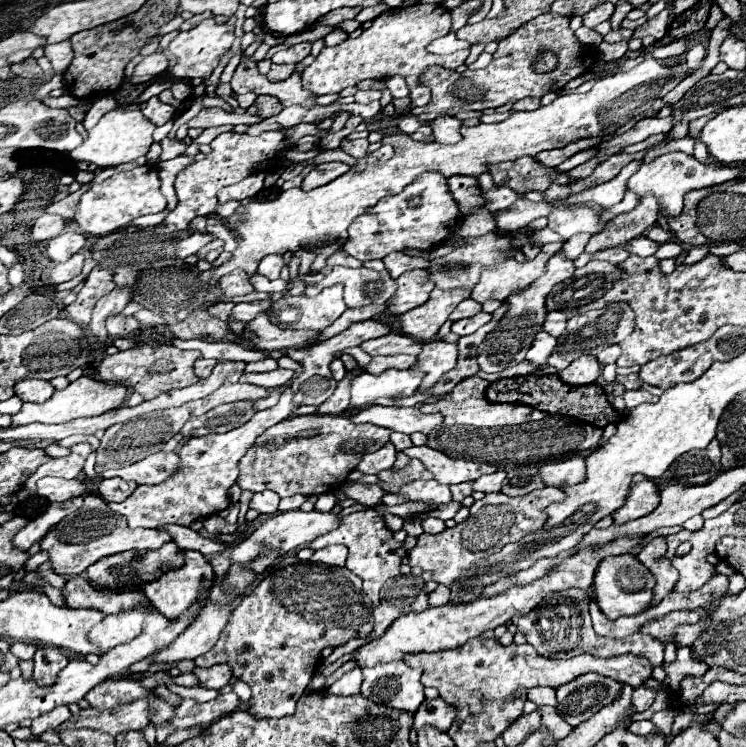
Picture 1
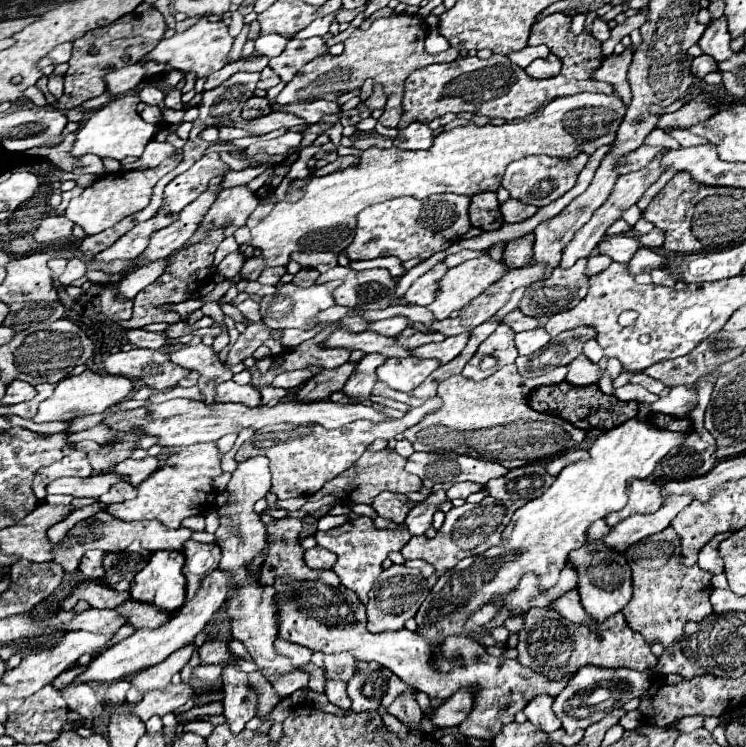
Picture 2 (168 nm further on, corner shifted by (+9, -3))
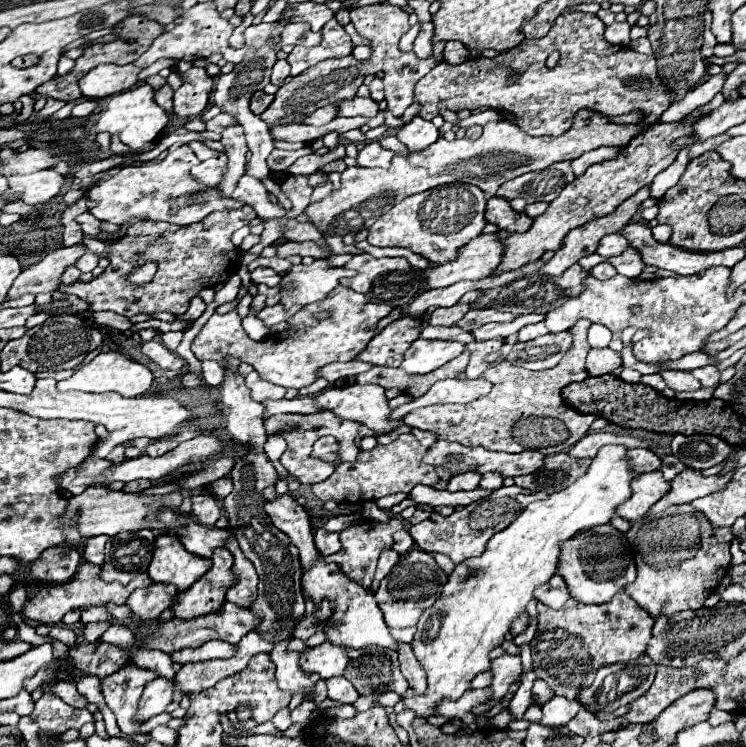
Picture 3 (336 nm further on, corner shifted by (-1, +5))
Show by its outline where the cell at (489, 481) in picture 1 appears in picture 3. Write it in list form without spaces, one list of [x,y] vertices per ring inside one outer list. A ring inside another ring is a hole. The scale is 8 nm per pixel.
[[[464,472],[464,474],[456,474],[450,482],[448,482],[448,490],[450,492],[458,492],[458,490],[474,490],[478,488],[482,476],[478,472]]]

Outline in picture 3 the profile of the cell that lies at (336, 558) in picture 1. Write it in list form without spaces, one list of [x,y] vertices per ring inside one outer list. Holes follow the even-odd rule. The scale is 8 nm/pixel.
[[[320,528],[316,534],[314,534],[314,542],[316,542],[316,548],[322,556],[330,556],[330,554],[336,554],[342,546],[340,546],[340,534],[338,532],[328,532],[324,528]]]

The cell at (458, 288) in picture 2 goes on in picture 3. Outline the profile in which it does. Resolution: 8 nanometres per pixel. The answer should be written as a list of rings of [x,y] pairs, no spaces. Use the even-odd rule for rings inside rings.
[[[684,118],[680,122],[652,124],[648,130],[644,130],[636,138],[632,138],[632,142],[626,148],[622,148],[616,158],[600,162],[600,164],[592,164],[584,176],[578,176],[574,182],[570,182],[562,190],[562,194],[554,202],[550,202],[548,210],[542,216],[534,218],[534,224],[528,232],[524,232],[524,234],[498,232],[502,236],[502,242],[506,244],[506,254],[504,254],[500,268],[494,272],[494,276],[514,270],[514,268],[520,268],[530,262],[536,262],[546,250],[556,252],[560,246],[564,246],[564,238],[572,228],[580,228],[580,226],[588,224],[588,220],[612,214],[620,202],[630,198],[640,188],[648,186],[658,172],[666,170],[676,160],[678,150],[672,150],[672,144],[680,136],[690,136],[692,124],[696,120],[698,118],[692,118],[692,120]]]

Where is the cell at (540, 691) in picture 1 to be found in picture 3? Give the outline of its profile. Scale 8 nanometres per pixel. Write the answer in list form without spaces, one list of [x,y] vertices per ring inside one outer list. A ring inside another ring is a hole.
[[[554,696],[550,702],[546,702],[542,706],[544,718],[540,724],[548,726],[548,728],[560,728],[566,726],[580,710],[580,702],[578,700],[566,700],[560,696]]]

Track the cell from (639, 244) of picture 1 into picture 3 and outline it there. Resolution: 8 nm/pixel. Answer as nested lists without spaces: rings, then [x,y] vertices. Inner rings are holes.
[[[608,234],[608,236],[604,236],[604,240],[600,240],[600,244],[596,248],[596,254],[608,258],[608,256],[622,254],[626,248],[628,248],[628,240],[624,240],[624,236]]]

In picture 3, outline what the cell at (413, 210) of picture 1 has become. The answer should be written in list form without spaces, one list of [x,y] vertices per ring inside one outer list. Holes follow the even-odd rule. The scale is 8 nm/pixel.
[[[448,184],[436,190],[428,190],[422,194],[414,194],[404,198],[384,216],[380,216],[368,234],[368,242],[372,246],[400,246],[408,248],[424,258],[428,258],[434,266],[446,264],[456,258],[456,252],[468,244],[468,240],[482,234],[486,226],[484,218],[486,196],[478,186],[472,184]]]

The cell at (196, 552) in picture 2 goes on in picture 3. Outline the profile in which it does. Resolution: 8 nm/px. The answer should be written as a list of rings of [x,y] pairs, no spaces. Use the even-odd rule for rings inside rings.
[[[218,548],[212,556],[212,568],[200,580],[196,580],[188,592],[180,592],[172,604],[172,612],[182,620],[216,614],[226,602],[228,588],[236,584],[232,566],[234,558],[230,550]]]

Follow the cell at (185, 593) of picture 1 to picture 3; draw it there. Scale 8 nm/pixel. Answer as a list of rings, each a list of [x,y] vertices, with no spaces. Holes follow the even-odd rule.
[[[158,532],[154,556],[148,566],[148,574],[152,582],[174,584],[180,592],[188,590],[208,568],[212,562],[208,558],[190,554],[180,540],[176,540],[176,532]]]

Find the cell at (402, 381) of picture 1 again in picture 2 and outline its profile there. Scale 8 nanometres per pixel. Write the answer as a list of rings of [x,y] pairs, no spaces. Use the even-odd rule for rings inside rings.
[[[388,358],[386,364],[378,368],[378,380],[392,390],[410,392],[418,384],[422,384],[432,370],[440,364],[438,360],[422,360],[422,358]]]

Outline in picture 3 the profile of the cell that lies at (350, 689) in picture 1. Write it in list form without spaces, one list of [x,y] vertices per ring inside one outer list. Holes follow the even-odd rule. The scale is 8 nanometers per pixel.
[[[344,676],[326,680],[326,686],[328,686],[328,698],[336,700],[336,702],[342,702],[342,704],[354,704],[360,696]]]

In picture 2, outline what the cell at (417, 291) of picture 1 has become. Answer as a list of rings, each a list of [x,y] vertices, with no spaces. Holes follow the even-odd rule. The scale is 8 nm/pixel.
[[[440,262],[436,264],[432,270],[428,270],[424,276],[420,276],[418,280],[414,280],[414,284],[408,288],[408,292],[404,294],[404,302],[406,304],[418,304],[418,306],[428,306],[430,300],[434,300],[436,294],[436,282],[446,274],[446,266]]]

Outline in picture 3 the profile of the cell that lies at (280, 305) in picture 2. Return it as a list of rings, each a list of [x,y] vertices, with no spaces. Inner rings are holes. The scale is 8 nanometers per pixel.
[[[314,260],[310,266],[298,264],[282,276],[280,296],[286,302],[308,306],[326,298],[340,276],[342,268],[334,268],[328,260]]]

